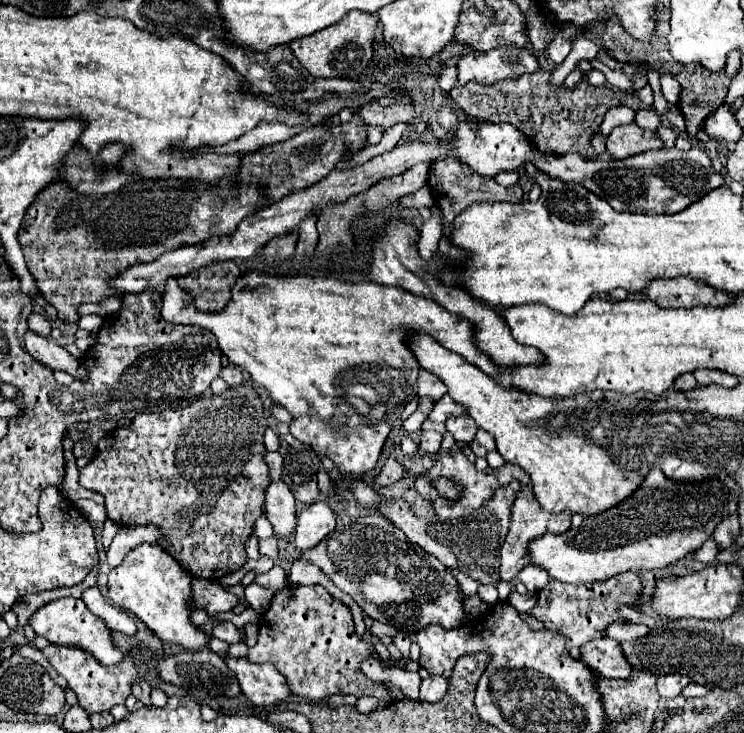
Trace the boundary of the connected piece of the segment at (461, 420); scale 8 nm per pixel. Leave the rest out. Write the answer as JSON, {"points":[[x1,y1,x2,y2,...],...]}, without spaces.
{"points":[[451,416,447,422,447,430,451,432,451,436,457,440,457,442,465,442,469,444,473,438,475,438,475,432,477,432,477,424,475,420,471,420,471,416]]}

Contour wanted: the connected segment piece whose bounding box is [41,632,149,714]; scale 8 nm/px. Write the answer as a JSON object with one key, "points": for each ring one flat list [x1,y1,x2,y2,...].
{"points":[[113,632,111,642,115,642,115,646,123,652,123,660,115,666,99,664,99,660,87,656,83,648,63,648,59,644,49,644,41,650,43,656,49,660,49,664,69,682,69,688,79,698,79,706,89,714,109,712,115,704,125,704,125,698,131,694,131,684,137,678,145,678,149,672,149,656,145,656,147,650,143,650,143,646,133,636]]}

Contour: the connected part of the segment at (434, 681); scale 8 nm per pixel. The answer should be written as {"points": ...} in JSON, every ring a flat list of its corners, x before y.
{"points":[[429,676,421,682,421,696,419,700,423,702,439,702,447,694,449,682,441,676]]}

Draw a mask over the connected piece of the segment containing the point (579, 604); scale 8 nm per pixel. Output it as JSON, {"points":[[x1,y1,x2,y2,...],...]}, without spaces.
{"points":[[625,572,623,576,611,578,607,582,595,582,595,584,583,584,583,586,575,586,575,584,563,584,559,580,549,580,539,592,537,592,537,604,529,610,529,616,537,618,543,622,543,626,547,630,553,632,563,632,565,640,567,640,567,652,581,660,581,646,589,640,595,638,603,638,605,636,605,628,609,624,615,622,627,622,621,614,619,608,621,606,629,606,629,608,639,608,641,604,641,578,635,572]]}

